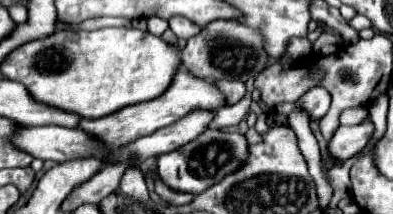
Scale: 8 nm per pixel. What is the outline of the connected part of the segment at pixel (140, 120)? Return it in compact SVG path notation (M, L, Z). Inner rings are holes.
M181 69L177 73L173 85L161 97L151 99L151 101L145 101L145 103L123 107L123 109L119 109L119 111L115 111L111 115L99 117L99 119L83 119L79 127L85 129L85 131L89 131L89 133L93 133L95 137L99 137L109 147L121 147L121 145L127 145L129 141L135 141L137 137L151 135L157 129L167 127L167 125L183 119L187 113L191 113L195 109L205 109L205 111L211 109L211 111L217 111L219 107L225 107L225 105L227 105L225 95L217 89L217 85L213 81L195 77L191 71Z

